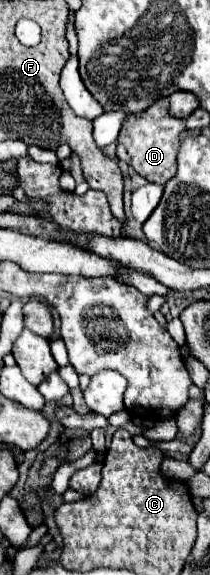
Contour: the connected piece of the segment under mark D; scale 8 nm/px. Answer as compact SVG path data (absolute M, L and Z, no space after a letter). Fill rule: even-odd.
M161 97L151 107L141 113L129 115L123 121L119 139L117 139L117 159L133 167L141 177L151 183L167 183L177 173L177 149L179 135L185 131L183 119L169 115L169 99Z

